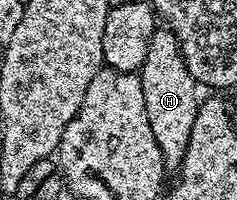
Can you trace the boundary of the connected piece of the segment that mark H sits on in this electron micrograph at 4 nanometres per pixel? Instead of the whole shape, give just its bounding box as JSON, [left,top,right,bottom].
[138,27,198,169]

